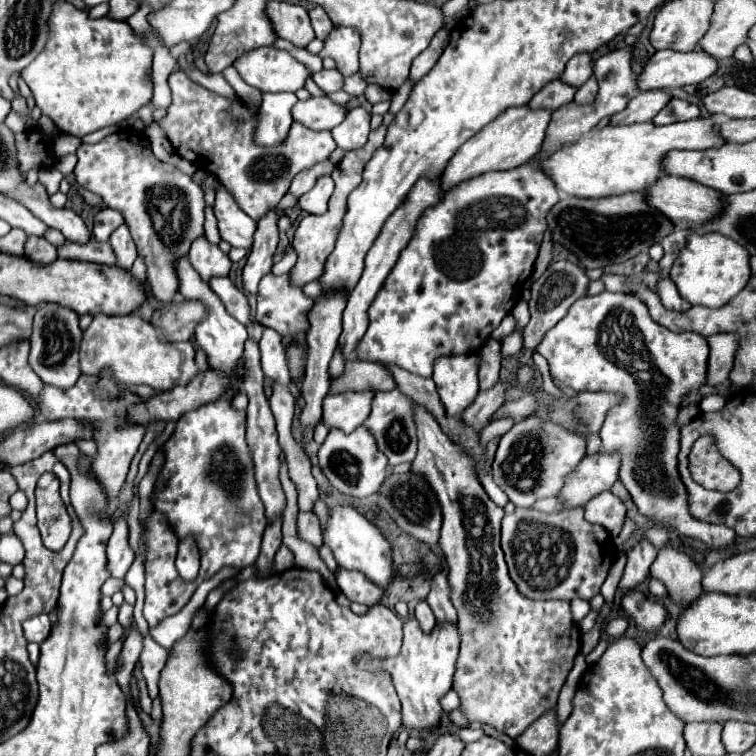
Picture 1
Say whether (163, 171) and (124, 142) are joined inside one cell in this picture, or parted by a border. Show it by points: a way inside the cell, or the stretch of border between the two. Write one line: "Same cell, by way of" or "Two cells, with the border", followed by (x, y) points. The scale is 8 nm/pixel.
Same cell, by way of (145, 163)

